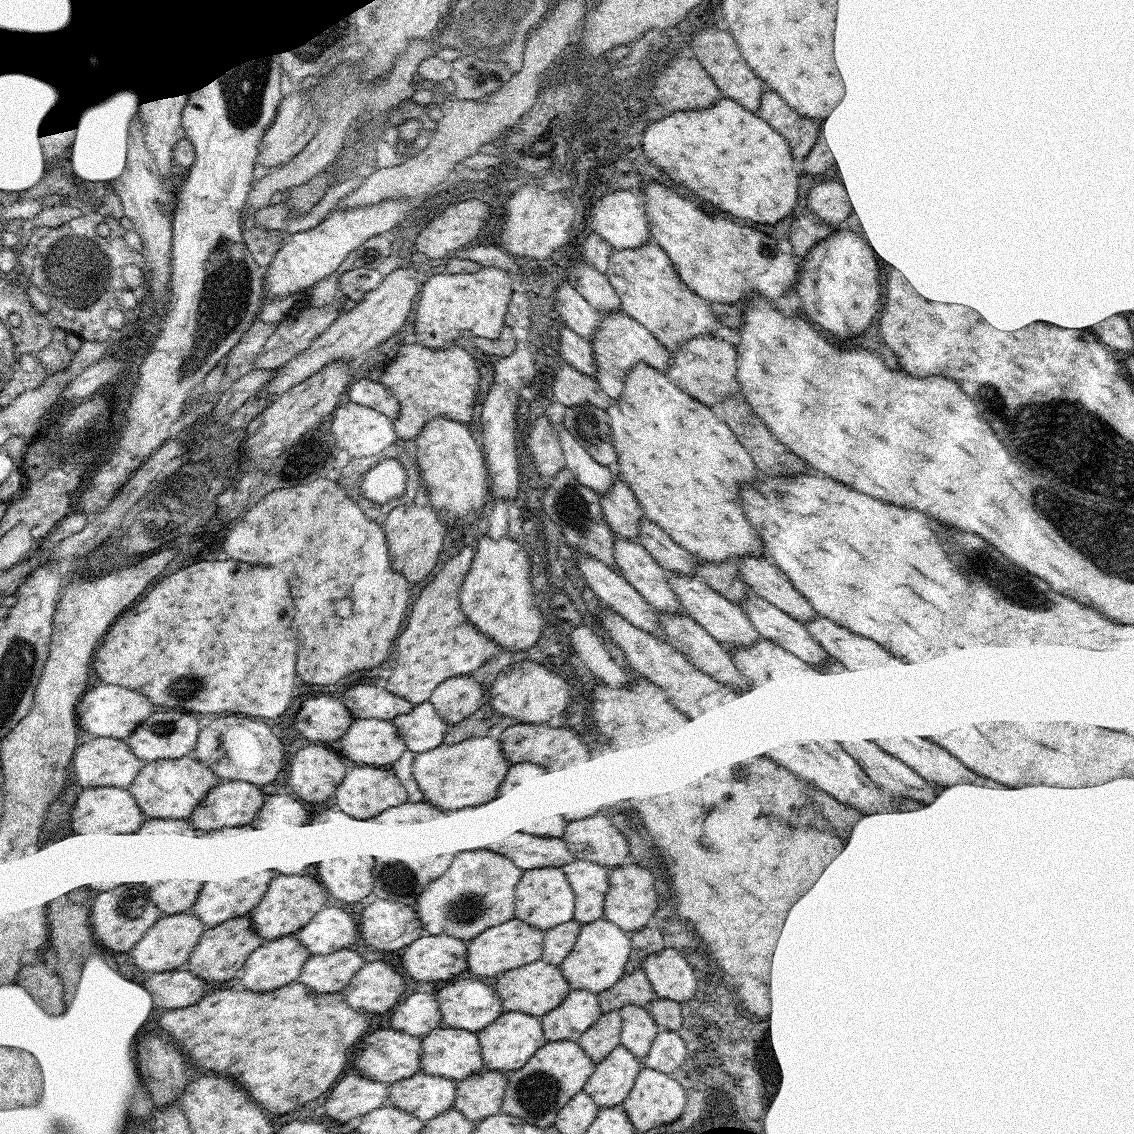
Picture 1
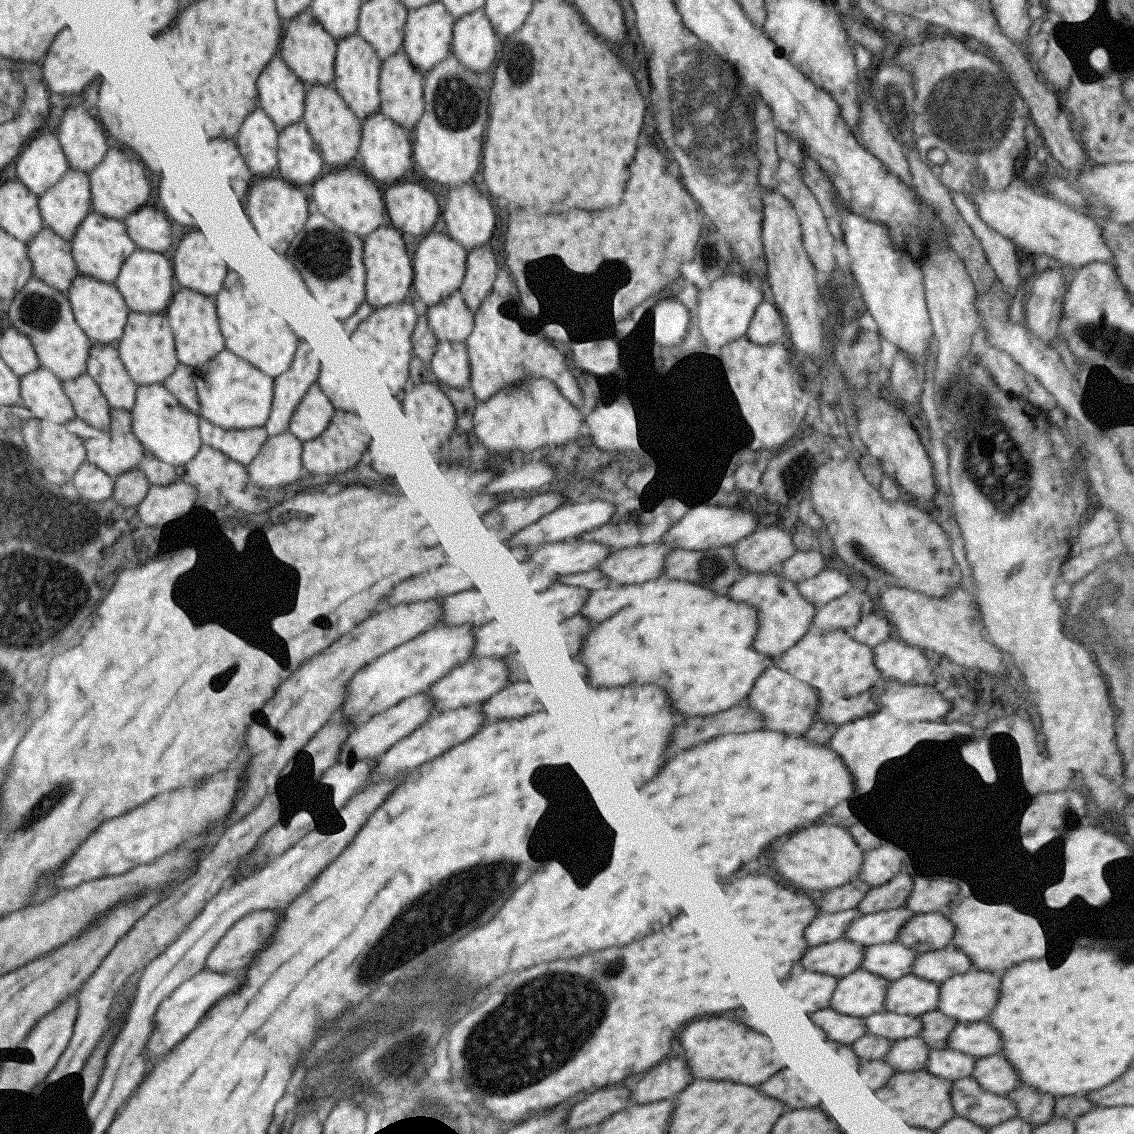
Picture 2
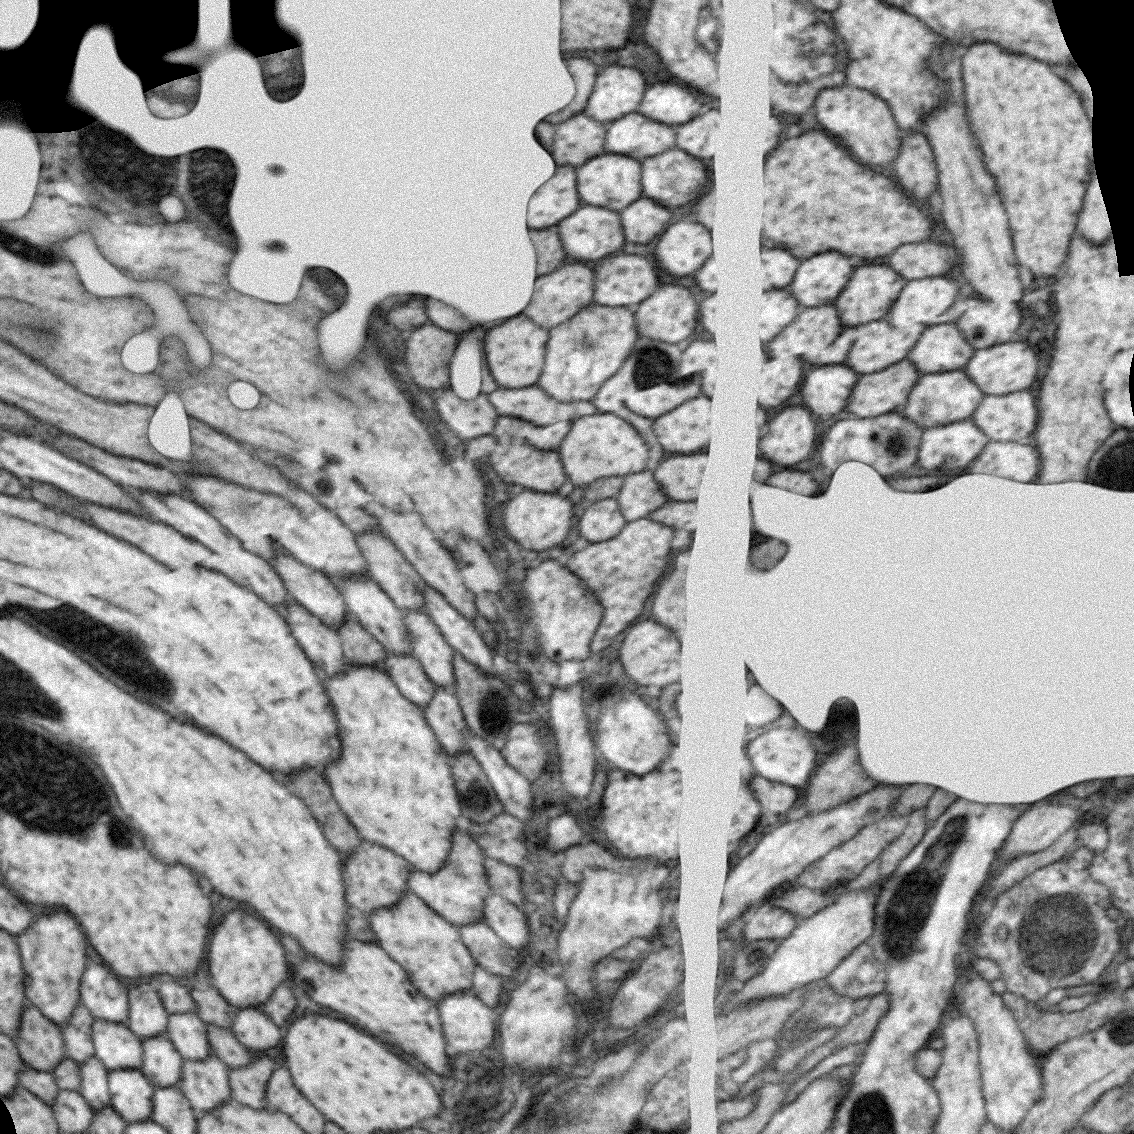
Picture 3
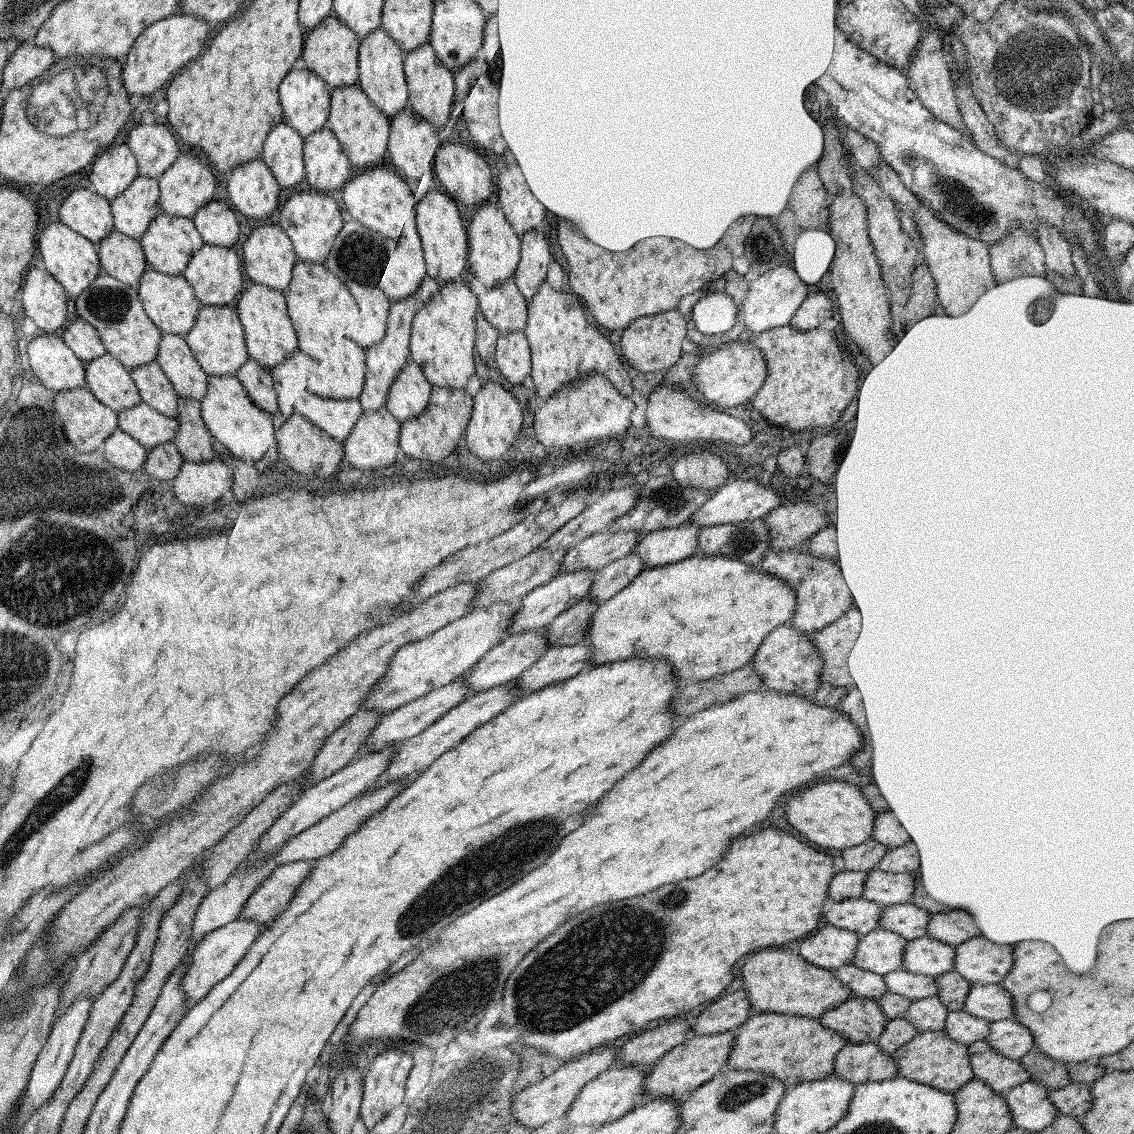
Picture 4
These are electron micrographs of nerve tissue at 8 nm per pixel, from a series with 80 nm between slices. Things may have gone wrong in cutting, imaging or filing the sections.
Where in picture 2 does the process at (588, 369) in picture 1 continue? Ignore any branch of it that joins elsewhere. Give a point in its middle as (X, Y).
(801, 565)

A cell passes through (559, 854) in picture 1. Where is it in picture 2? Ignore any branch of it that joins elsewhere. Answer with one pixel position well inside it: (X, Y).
(289, 390)

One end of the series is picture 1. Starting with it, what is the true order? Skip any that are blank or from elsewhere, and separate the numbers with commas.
1, 3, 4, 2

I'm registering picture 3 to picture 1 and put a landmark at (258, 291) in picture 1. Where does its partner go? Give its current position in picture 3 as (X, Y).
(871, 915)

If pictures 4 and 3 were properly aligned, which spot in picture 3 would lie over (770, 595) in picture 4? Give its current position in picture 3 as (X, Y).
(442, 851)

